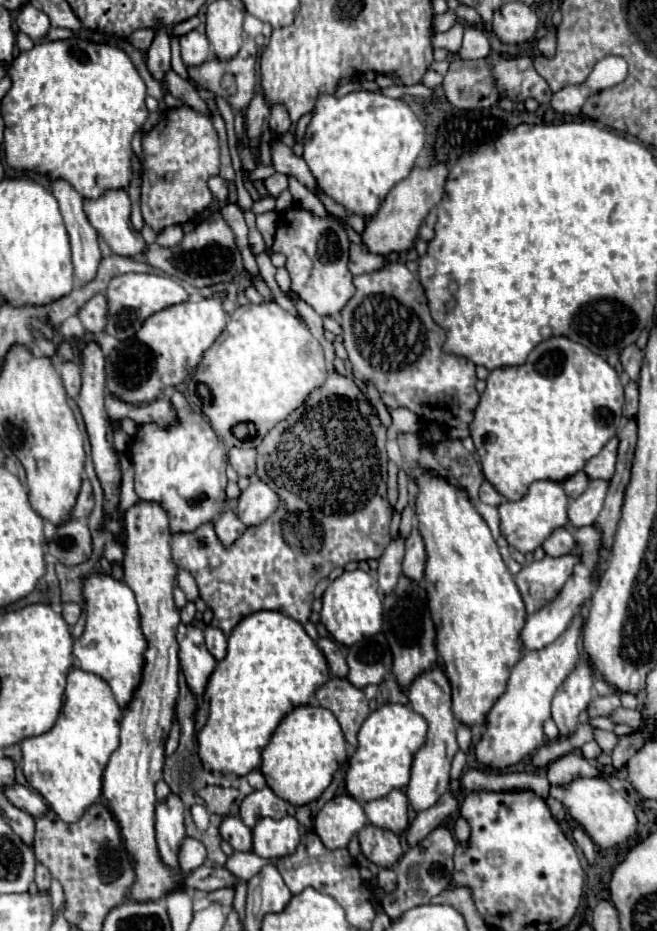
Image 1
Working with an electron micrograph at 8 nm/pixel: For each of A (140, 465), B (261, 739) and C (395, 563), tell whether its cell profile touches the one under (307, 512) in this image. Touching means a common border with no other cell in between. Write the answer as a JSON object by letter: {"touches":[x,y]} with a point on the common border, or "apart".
{"A":{"touches":[193,530]},"B":{"touches":[267,609]},"C":{"touches":[384,548]}}

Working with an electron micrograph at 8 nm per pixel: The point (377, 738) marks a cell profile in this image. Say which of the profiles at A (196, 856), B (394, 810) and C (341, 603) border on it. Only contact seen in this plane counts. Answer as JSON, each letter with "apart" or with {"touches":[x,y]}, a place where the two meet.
{"A":"apart","B":{"touches":[383,796]},"C":"apart"}

